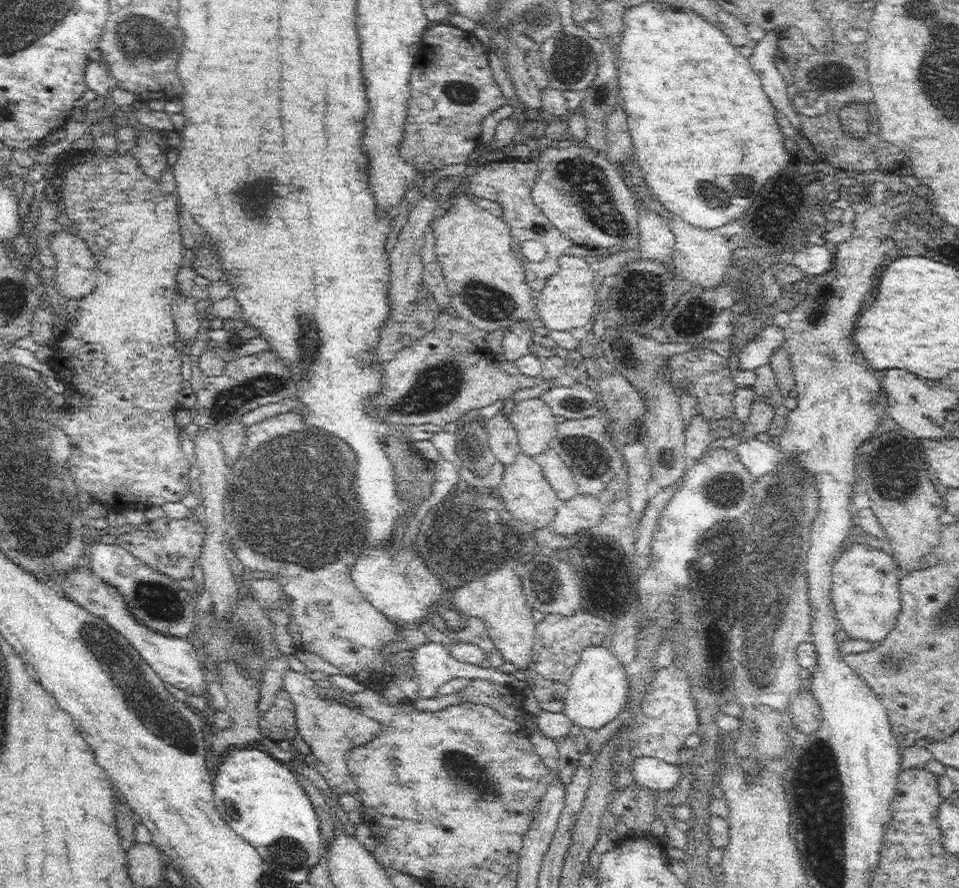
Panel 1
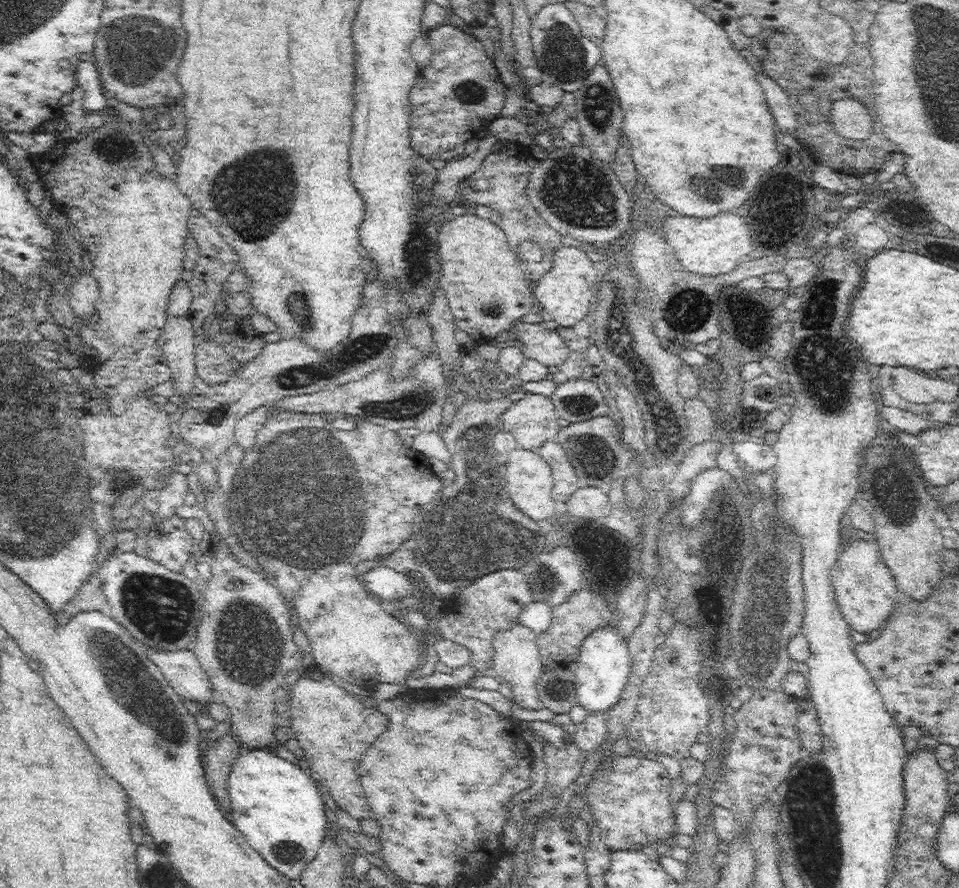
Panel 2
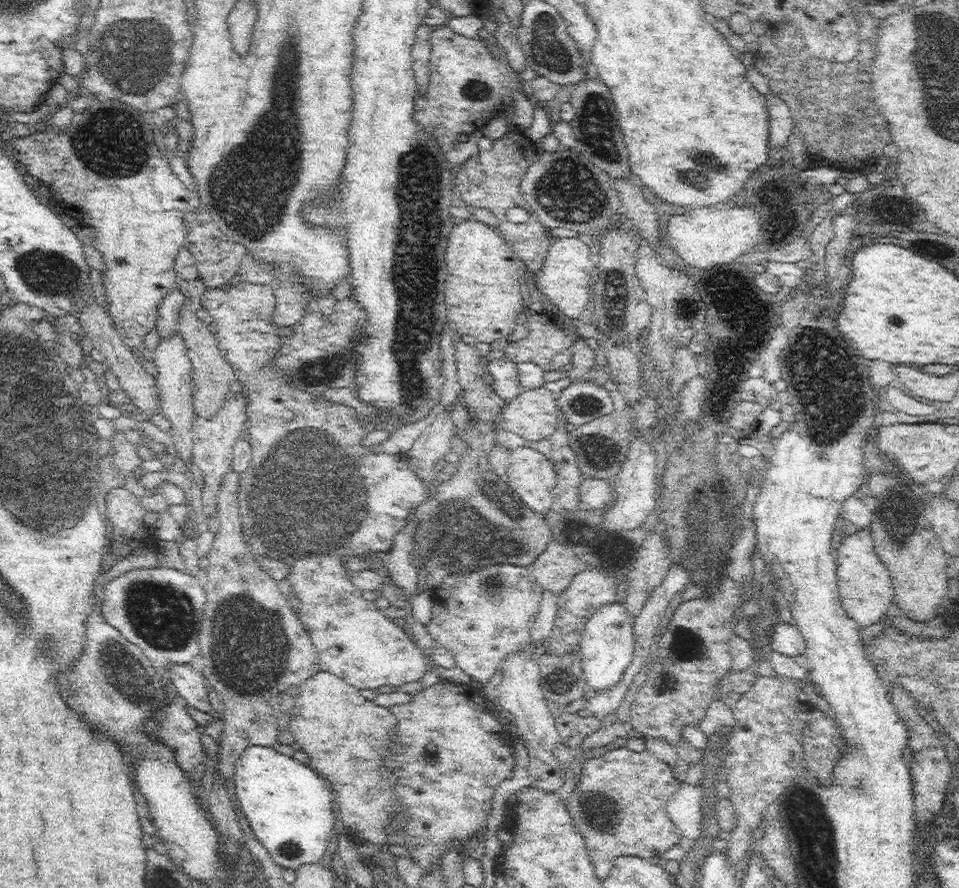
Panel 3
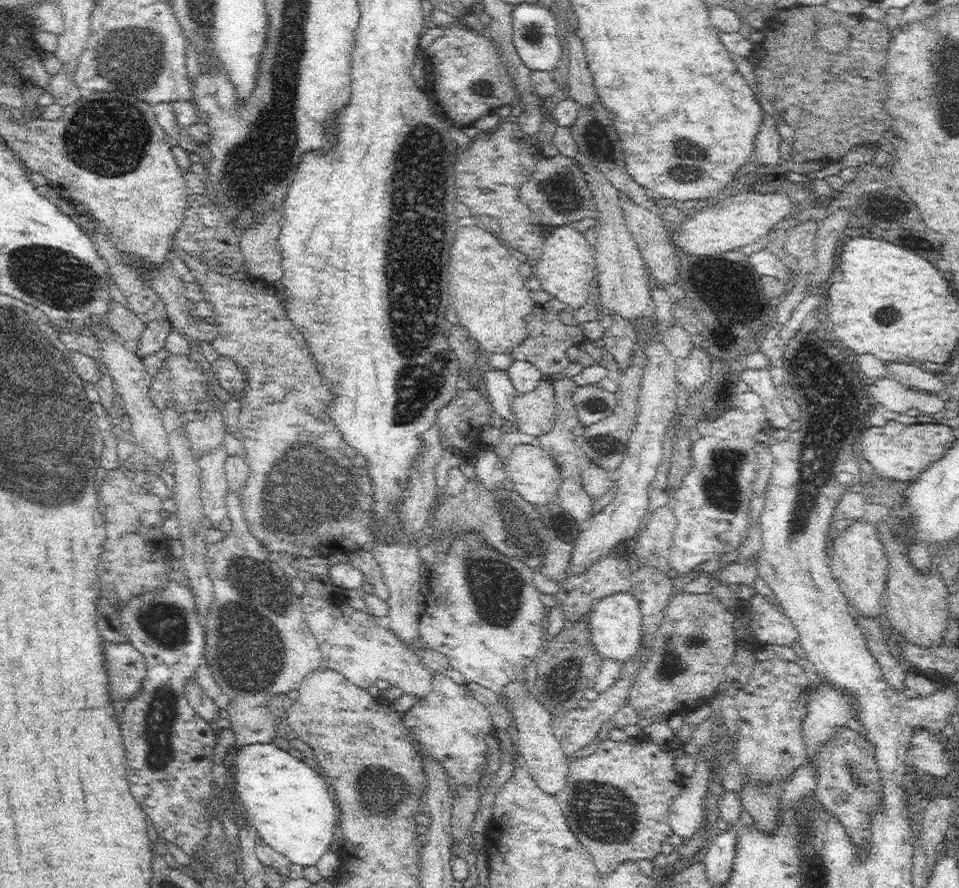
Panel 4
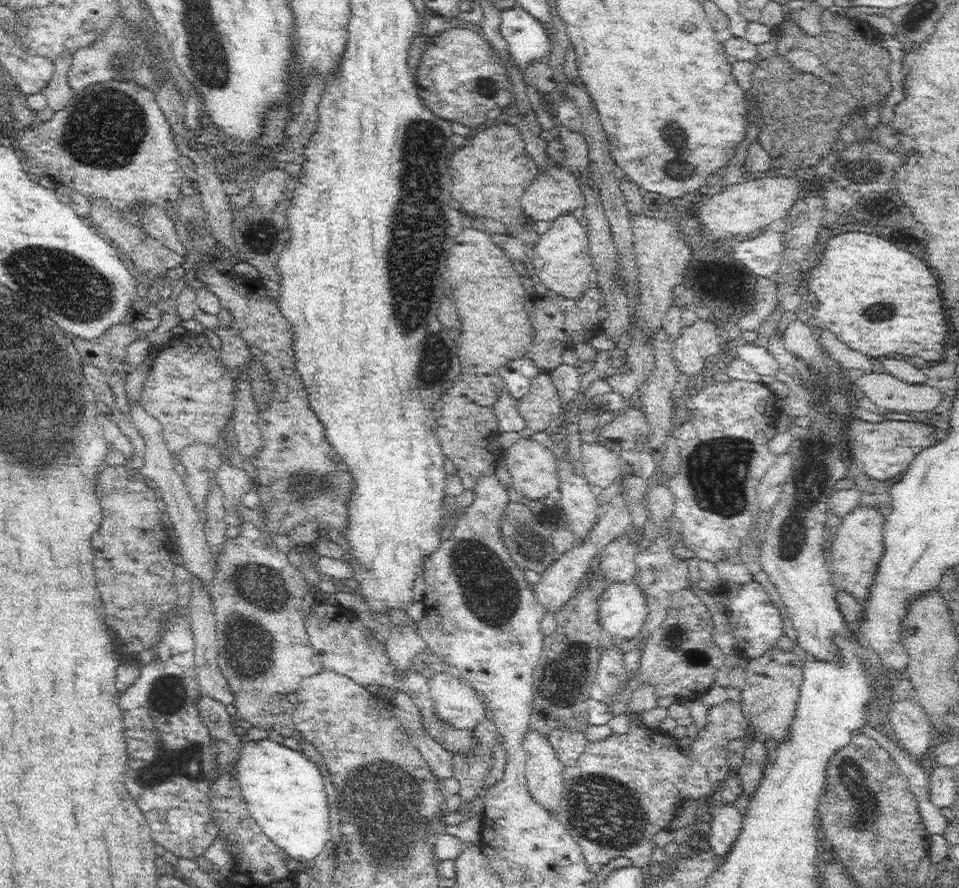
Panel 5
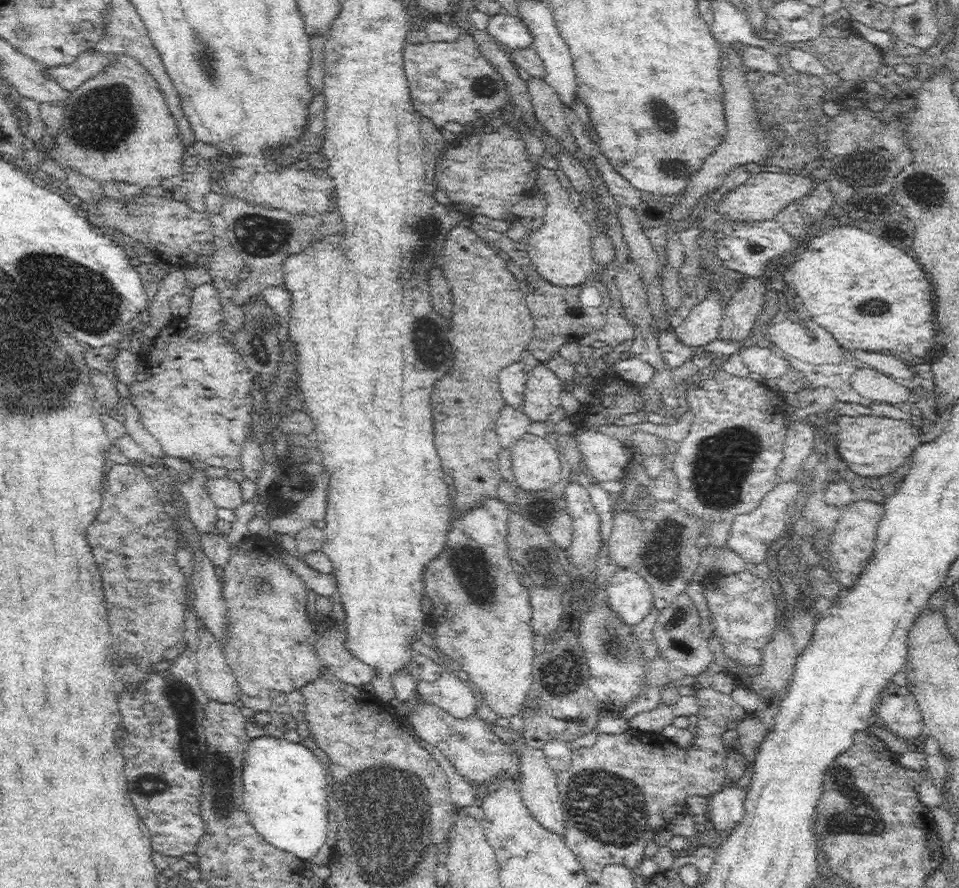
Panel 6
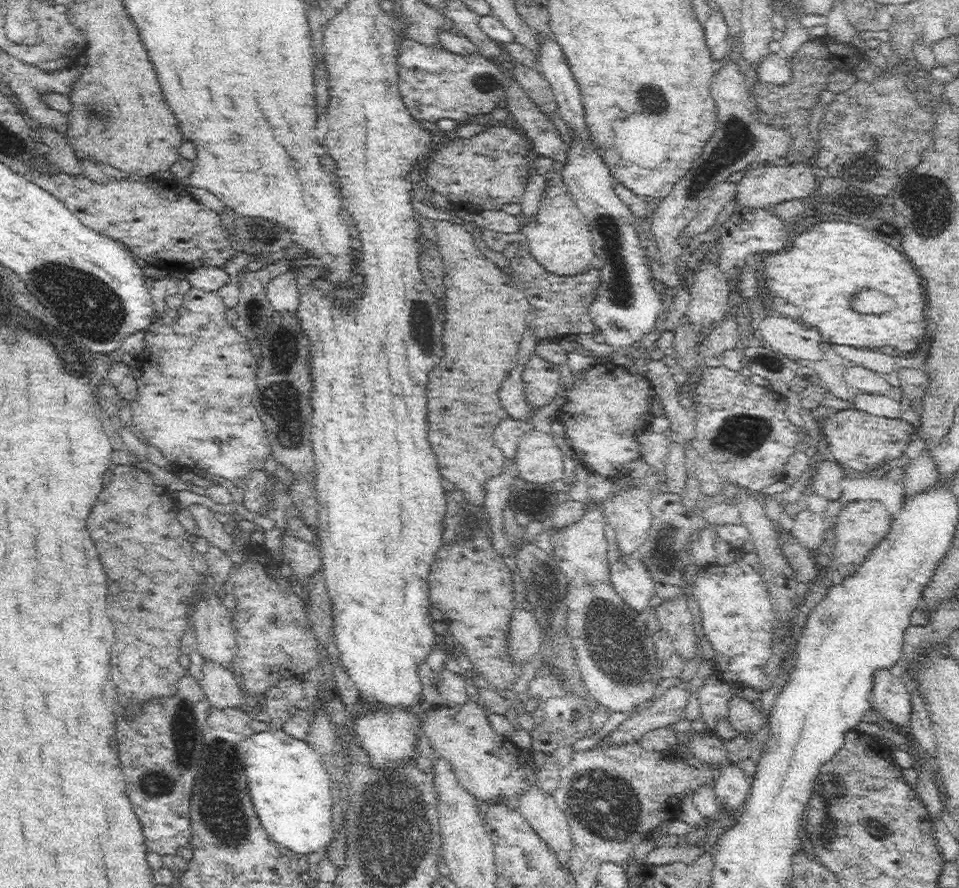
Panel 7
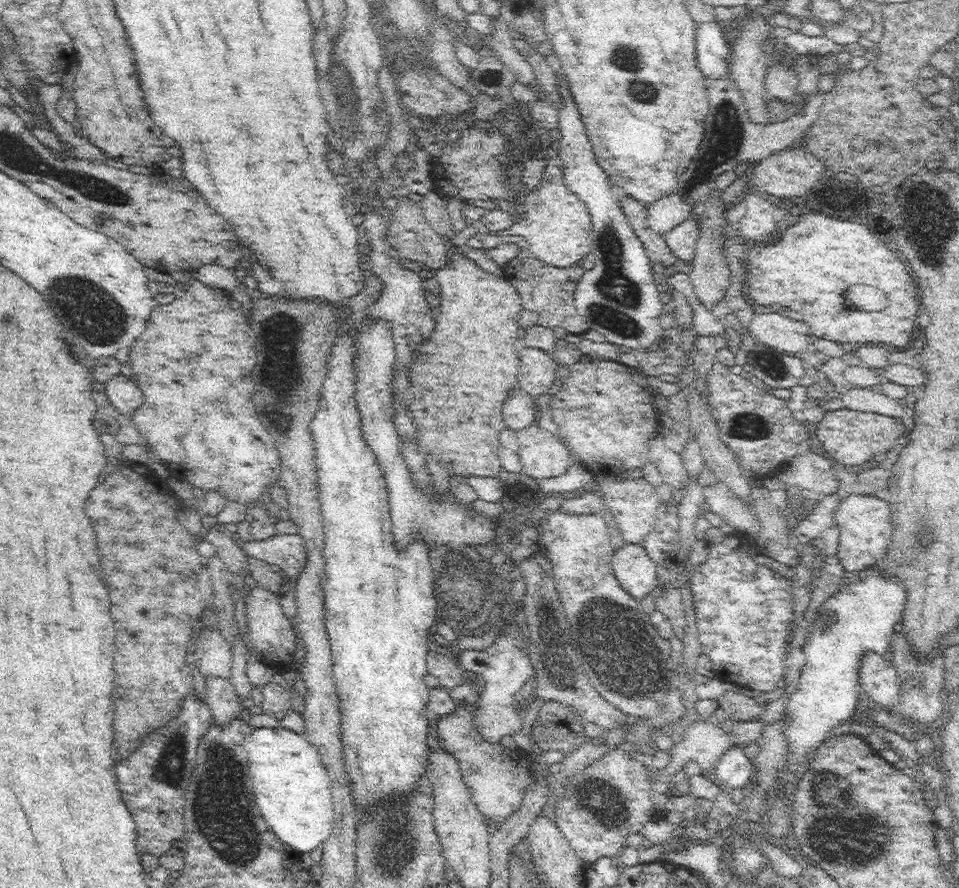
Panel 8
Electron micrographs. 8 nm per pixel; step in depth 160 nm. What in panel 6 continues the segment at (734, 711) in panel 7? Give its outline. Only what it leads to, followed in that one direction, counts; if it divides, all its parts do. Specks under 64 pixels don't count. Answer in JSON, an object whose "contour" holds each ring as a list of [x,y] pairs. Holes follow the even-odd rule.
{"contour":[[[744,712],[744,716],[736,724],[736,730],[741,744],[740,749],[749,762],[752,763],[755,760],[756,753],[758,753],[760,743],[768,734],[768,730],[758,717],[758,712]]]}

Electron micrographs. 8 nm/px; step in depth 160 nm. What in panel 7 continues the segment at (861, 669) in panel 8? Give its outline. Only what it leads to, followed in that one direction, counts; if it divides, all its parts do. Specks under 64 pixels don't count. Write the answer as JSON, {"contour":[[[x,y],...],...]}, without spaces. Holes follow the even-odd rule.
{"contour":[[[878,666],[872,670],[869,699],[876,704],[875,712],[879,715],[898,725],[908,725],[911,710],[908,691],[902,679],[894,676],[890,668]]]}

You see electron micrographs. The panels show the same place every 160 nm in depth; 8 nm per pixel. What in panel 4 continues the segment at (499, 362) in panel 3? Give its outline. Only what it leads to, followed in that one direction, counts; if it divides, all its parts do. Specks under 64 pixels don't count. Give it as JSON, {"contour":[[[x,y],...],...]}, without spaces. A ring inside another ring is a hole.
{"contour":[[[494,369],[493,371],[483,372],[482,386],[492,402],[492,407],[496,414],[508,422],[516,424],[516,415],[512,411],[512,404],[518,394],[514,386],[510,383],[506,371]]]}

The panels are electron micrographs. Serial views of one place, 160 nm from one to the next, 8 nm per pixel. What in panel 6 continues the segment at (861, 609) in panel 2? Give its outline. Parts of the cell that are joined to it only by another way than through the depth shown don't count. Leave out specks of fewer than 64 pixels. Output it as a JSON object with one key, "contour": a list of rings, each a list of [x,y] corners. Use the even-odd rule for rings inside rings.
{"contour":[[[863,496],[860,500],[851,499],[844,509],[831,532],[831,545],[826,557],[826,565],[836,572],[839,582],[848,587],[860,576],[864,565],[873,556],[877,528],[880,520],[883,519],[885,503],[878,500],[866,500],[866,496]]]}

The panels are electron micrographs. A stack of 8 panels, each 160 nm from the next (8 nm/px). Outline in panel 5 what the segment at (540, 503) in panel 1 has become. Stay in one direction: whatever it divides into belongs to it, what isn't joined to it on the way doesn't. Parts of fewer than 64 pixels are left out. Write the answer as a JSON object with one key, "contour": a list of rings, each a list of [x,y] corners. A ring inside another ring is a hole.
{"contour":[[[519,437],[507,451],[504,459],[513,488],[522,495],[539,499],[560,488],[560,460],[548,446],[538,440]]]}

